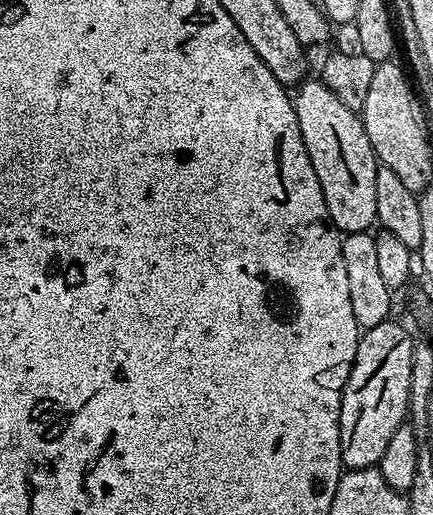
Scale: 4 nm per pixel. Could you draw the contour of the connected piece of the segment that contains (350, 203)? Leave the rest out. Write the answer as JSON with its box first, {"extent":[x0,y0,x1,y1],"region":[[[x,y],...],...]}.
{"extent":[292,80,380,235],"region":[[[303,80],[297,86],[292,100],[308,159],[312,159],[312,171],[316,171],[316,179],[320,179],[324,191],[330,224],[343,235],[367,232],[370,224],[373,226],[378,220],[376,175],[380,168],[379,159],[372,151],[372,143],[368,143],[361,116],[340,103],[322,80],[310,80]]]}

